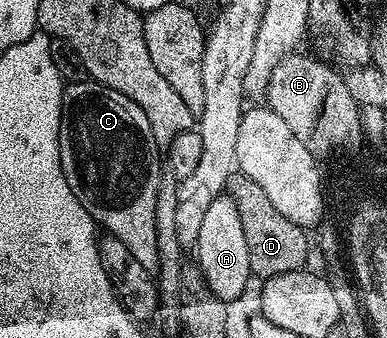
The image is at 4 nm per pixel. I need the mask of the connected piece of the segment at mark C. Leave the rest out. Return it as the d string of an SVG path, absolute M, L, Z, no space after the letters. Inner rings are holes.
M90 80L85 83L70 83L63 92L63 119L61 120L61 132L59 133L59 147L61 148L61 168L65 172L65 180L69 180L69 188L73 188L73 196L77 196L77 200L81 200L81 204L85 208L85 212L89 212L89 216L100 227L103 226L108 235L117 240L124 242L129 248L129 252L133 252L133 256L139 261L146 270L152 272L158 271L159 268L159 245L157 244L157 228L155 227L155 217L157 216L157 200L161 197L159 190L159 162L161 166L161 150L155 144L155 137L149 128L149 120L145 120L145 112L141 112L141 108L137 108L137 104L133 104L133 100L129 100L129 96L125 96L121 92L117 92L113 88L103 86L100 82Z

